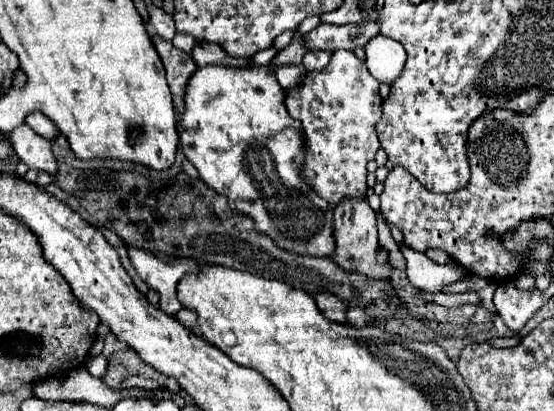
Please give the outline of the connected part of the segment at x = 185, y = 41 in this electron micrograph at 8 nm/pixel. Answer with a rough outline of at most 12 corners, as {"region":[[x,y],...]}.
{"region":[[177,33],[173,45],[191,53],[195,39]]}

